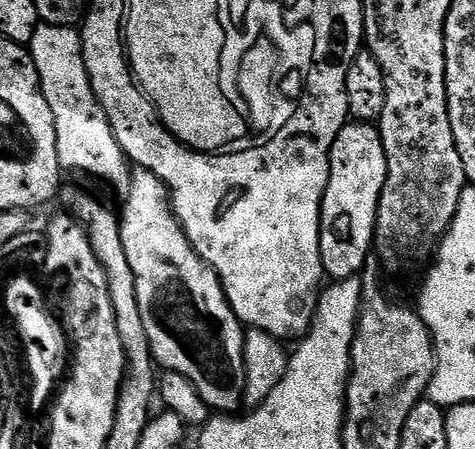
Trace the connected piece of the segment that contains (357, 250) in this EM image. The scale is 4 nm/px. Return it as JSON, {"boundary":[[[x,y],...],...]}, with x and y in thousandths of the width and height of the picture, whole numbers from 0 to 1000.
{"boundary":[[[741,267],[726,276],[695,330],[695,392],[674,457],[674,577],[693,621],[752,617],[777,590],[815,381],[798,287],[781,272]]]}

